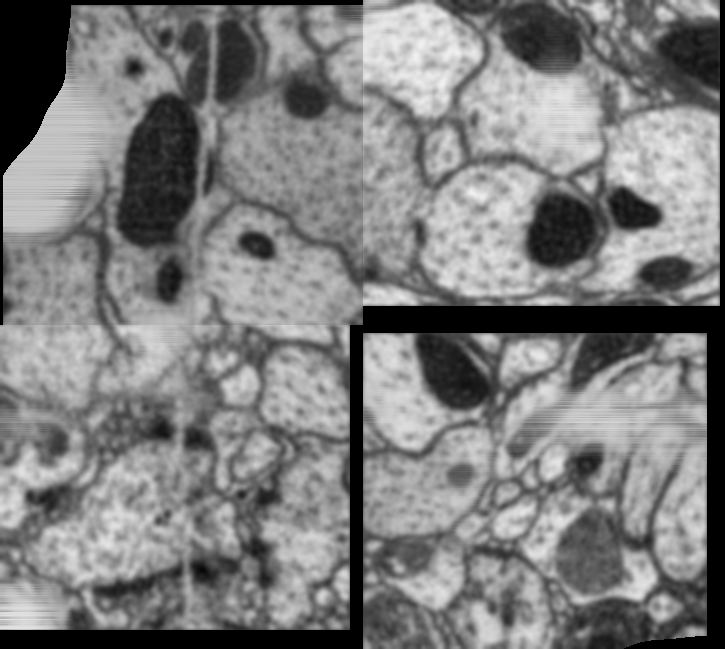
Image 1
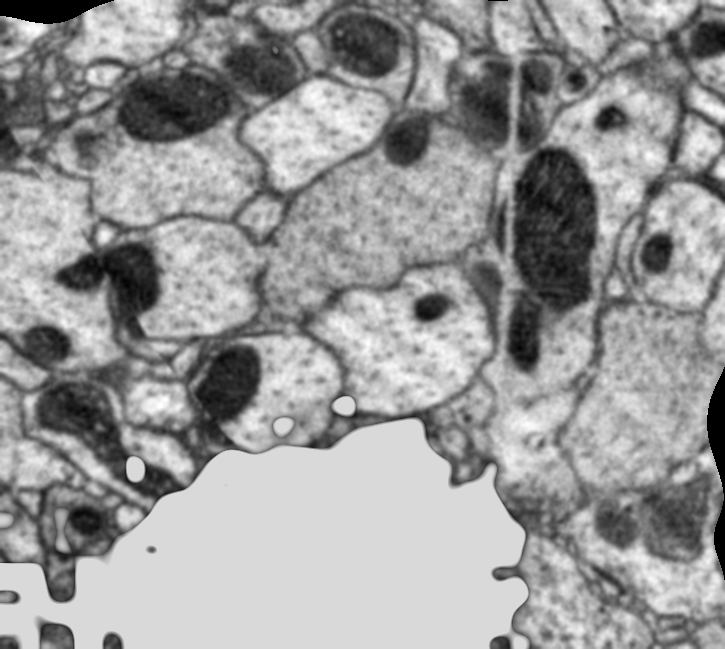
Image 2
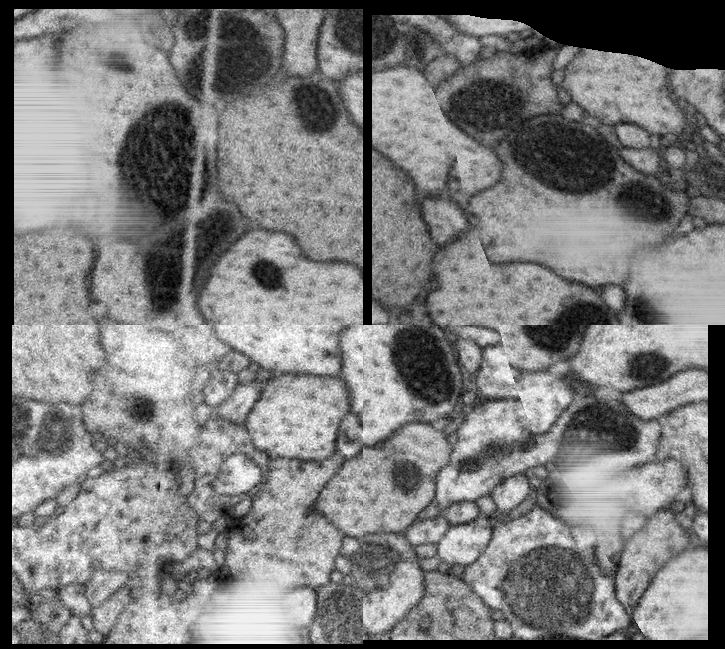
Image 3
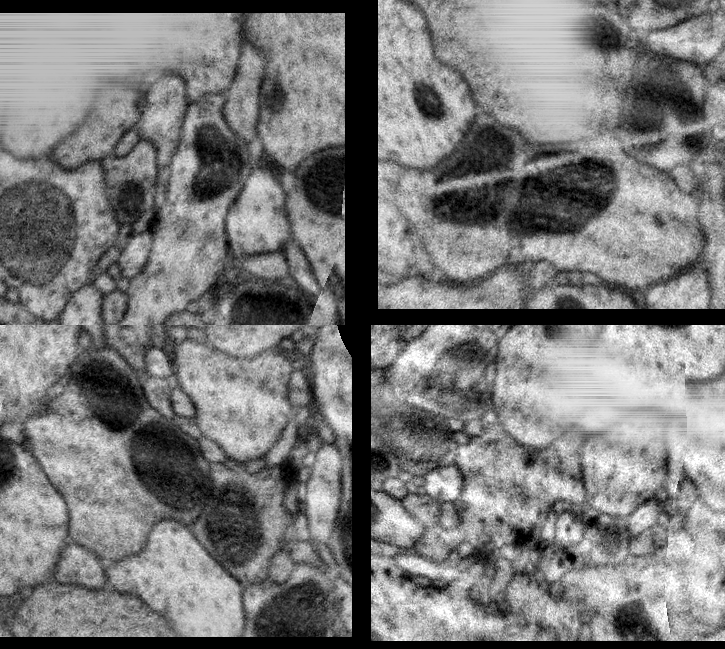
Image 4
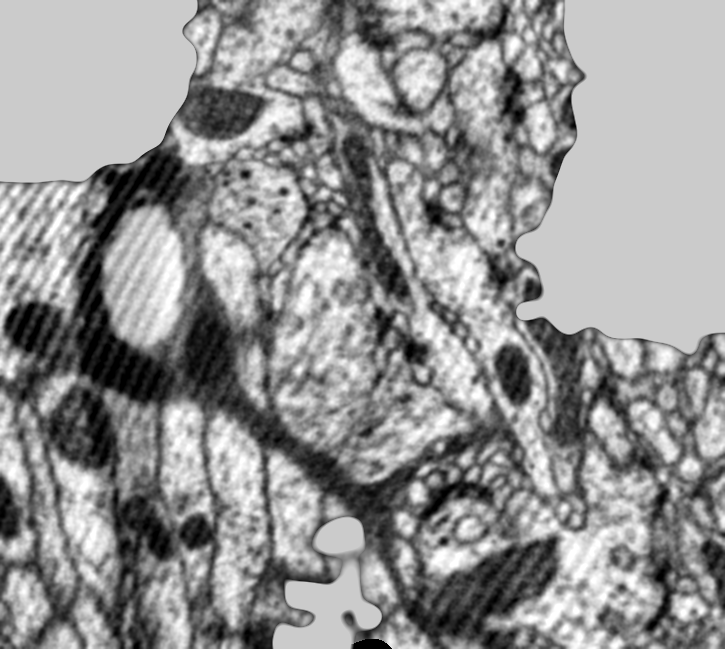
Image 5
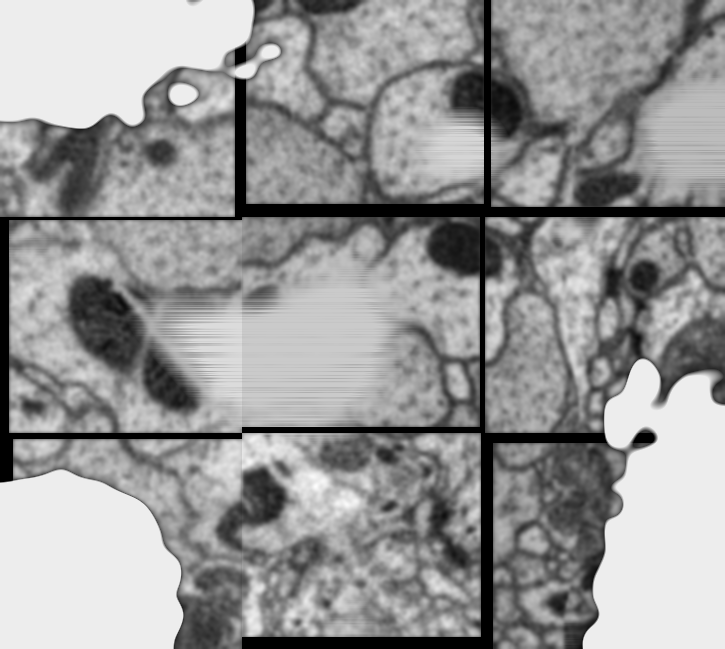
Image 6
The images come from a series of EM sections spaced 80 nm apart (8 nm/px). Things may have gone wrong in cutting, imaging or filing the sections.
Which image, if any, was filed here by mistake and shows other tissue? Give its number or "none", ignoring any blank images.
5

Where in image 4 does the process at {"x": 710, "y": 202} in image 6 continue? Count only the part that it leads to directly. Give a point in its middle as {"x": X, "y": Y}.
{"x": 117, "y": 109}

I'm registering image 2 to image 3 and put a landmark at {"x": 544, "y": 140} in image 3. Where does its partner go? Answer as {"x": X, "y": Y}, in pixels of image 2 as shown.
{"x": 190, "y": 93}

